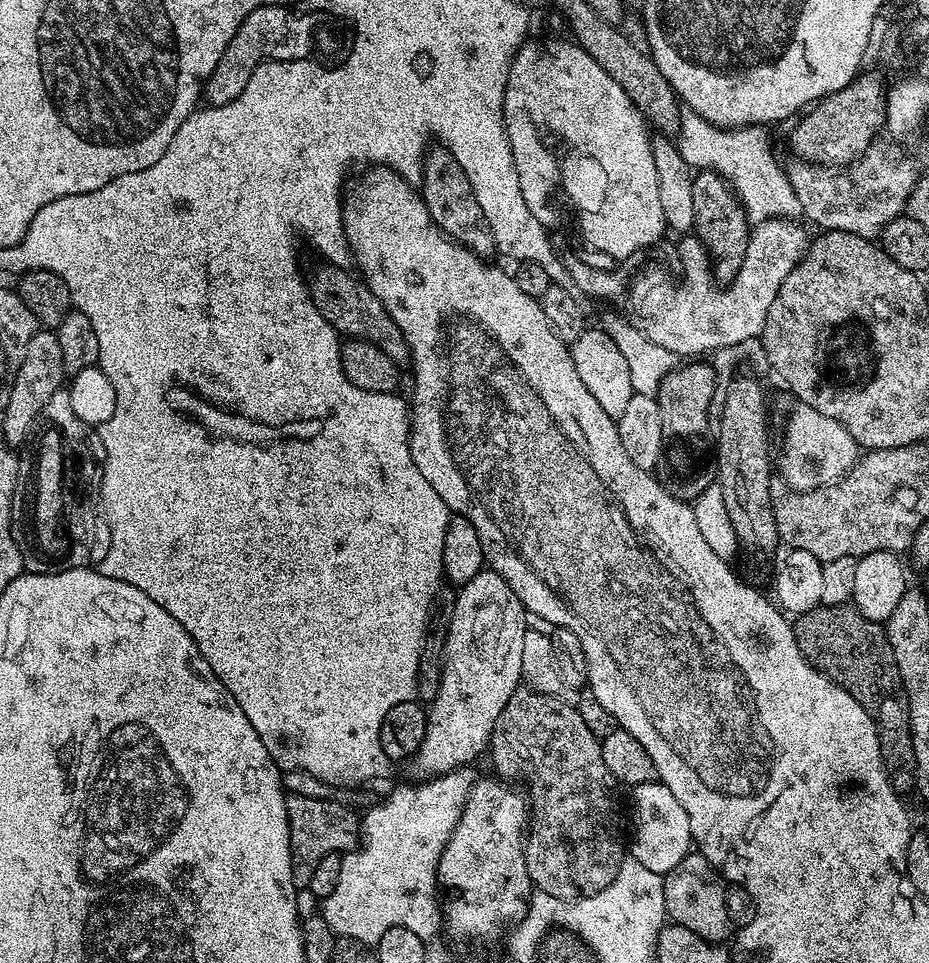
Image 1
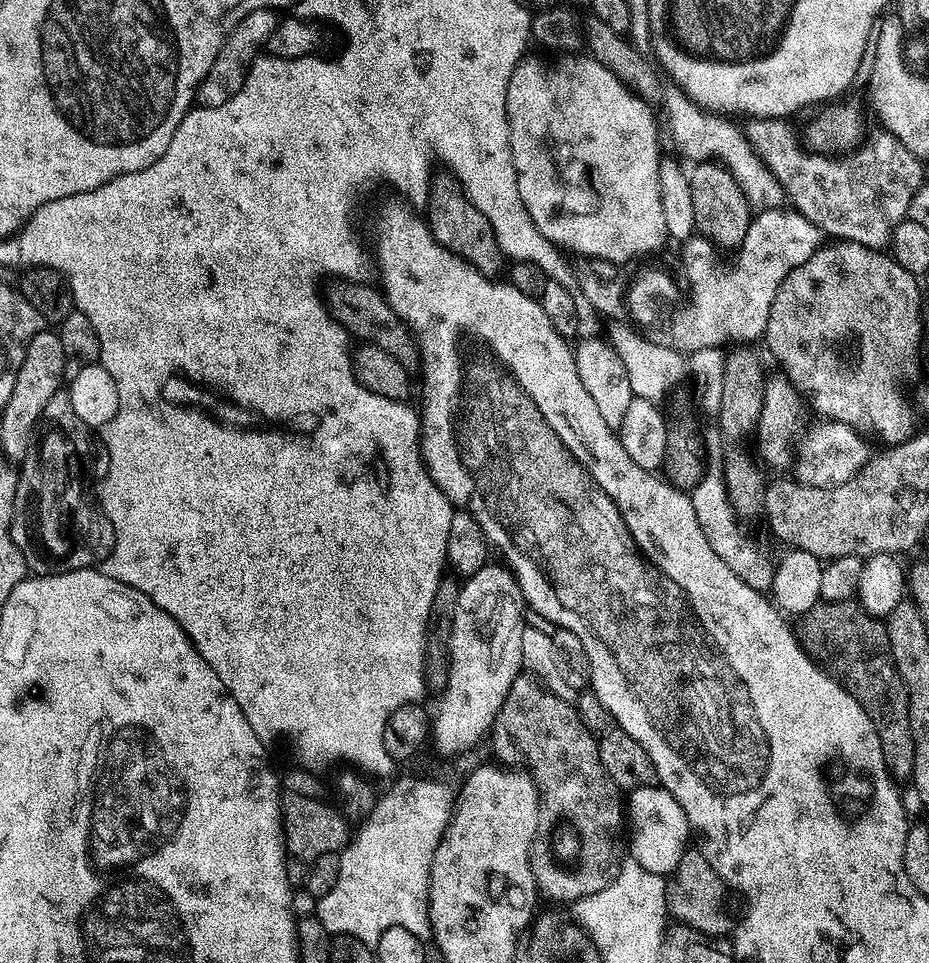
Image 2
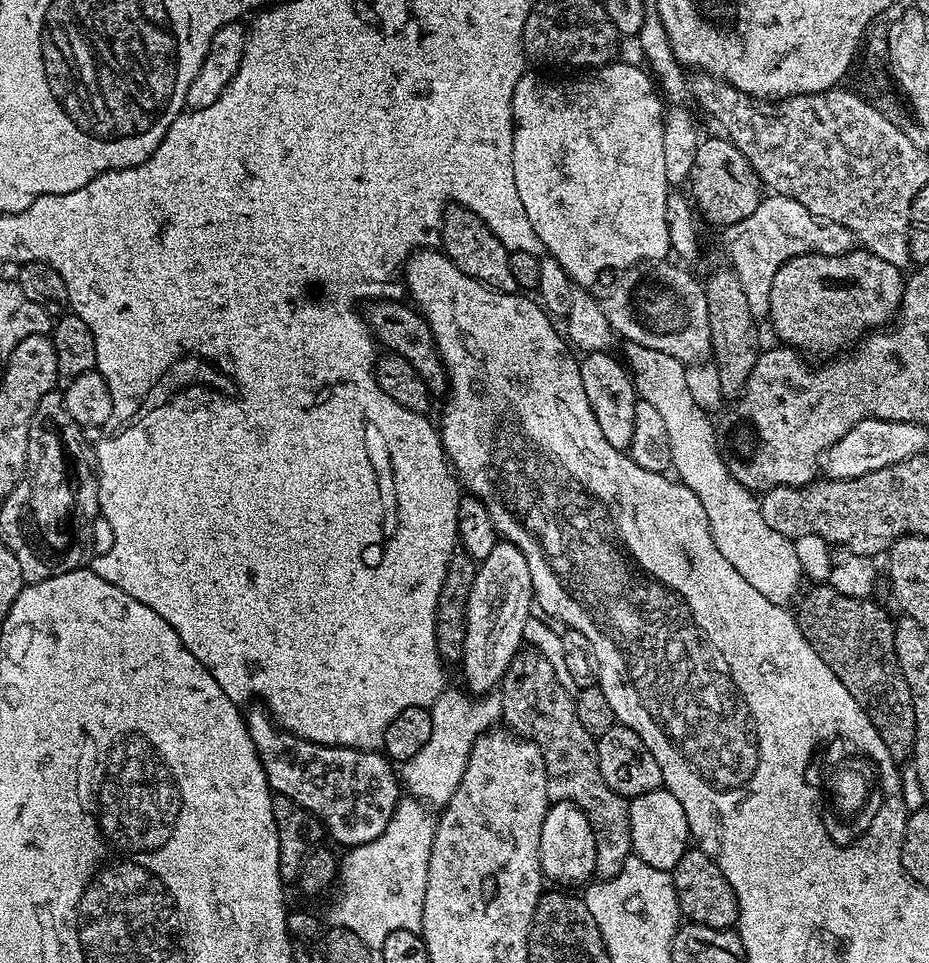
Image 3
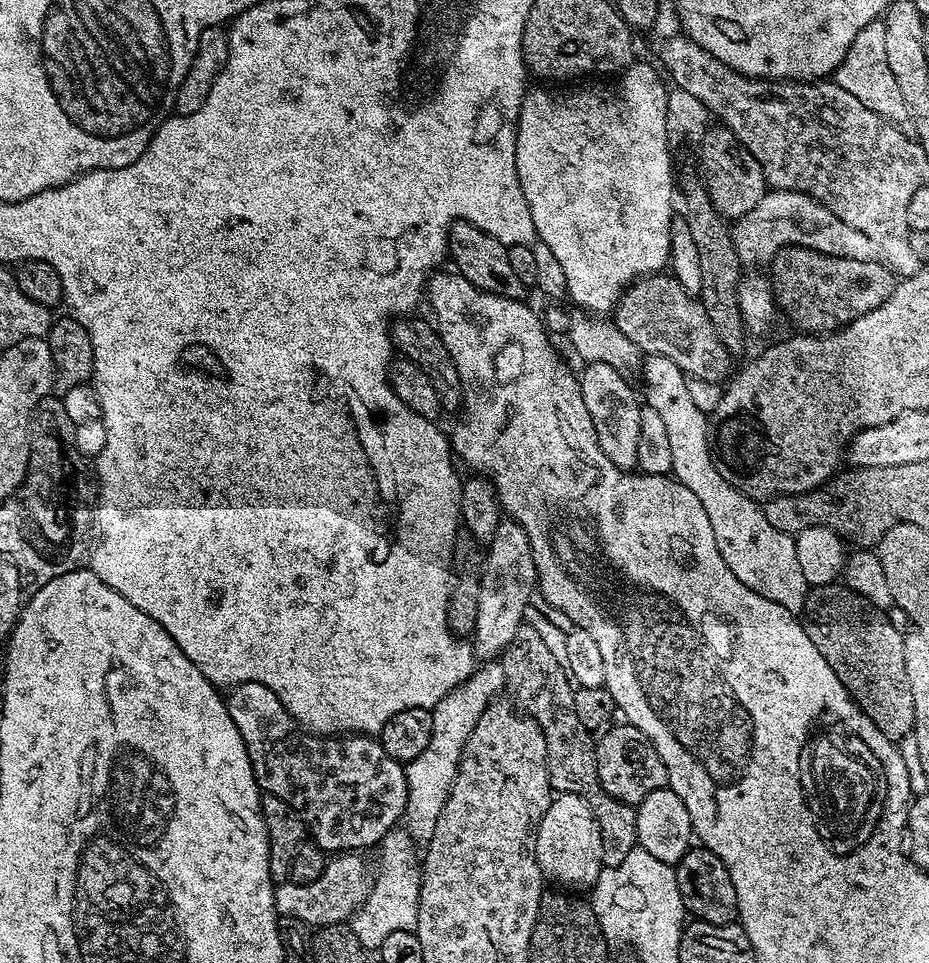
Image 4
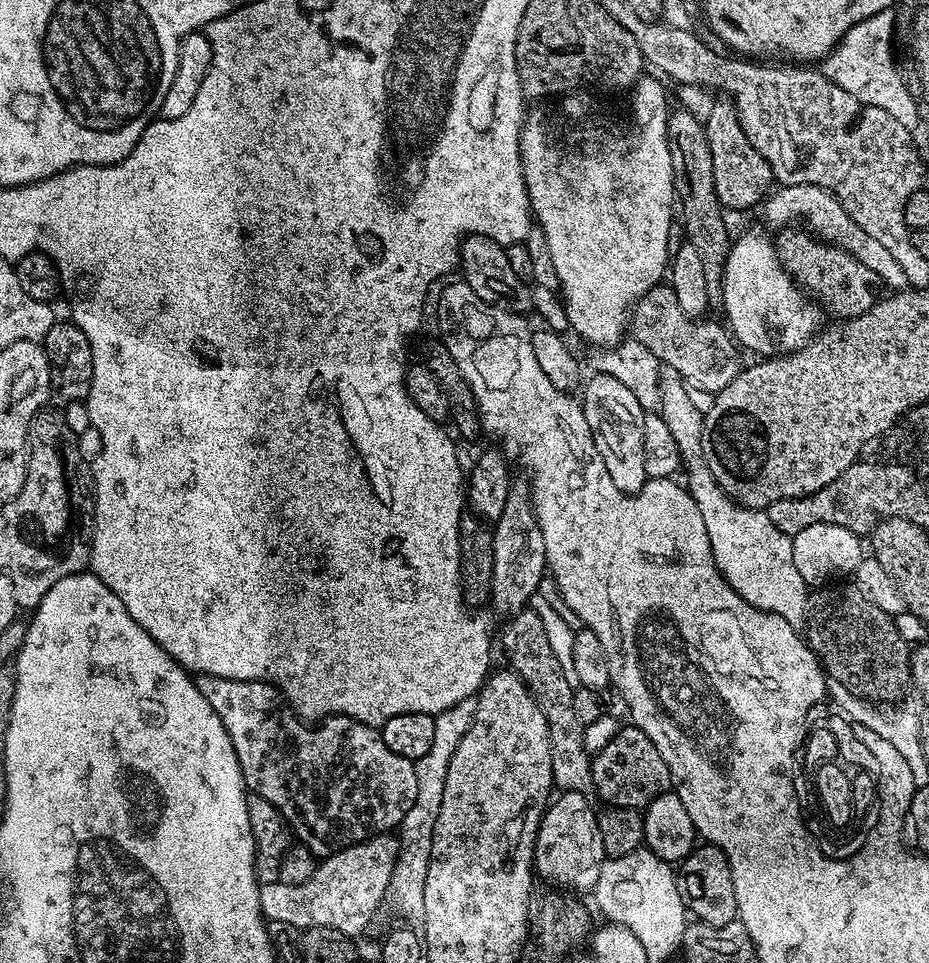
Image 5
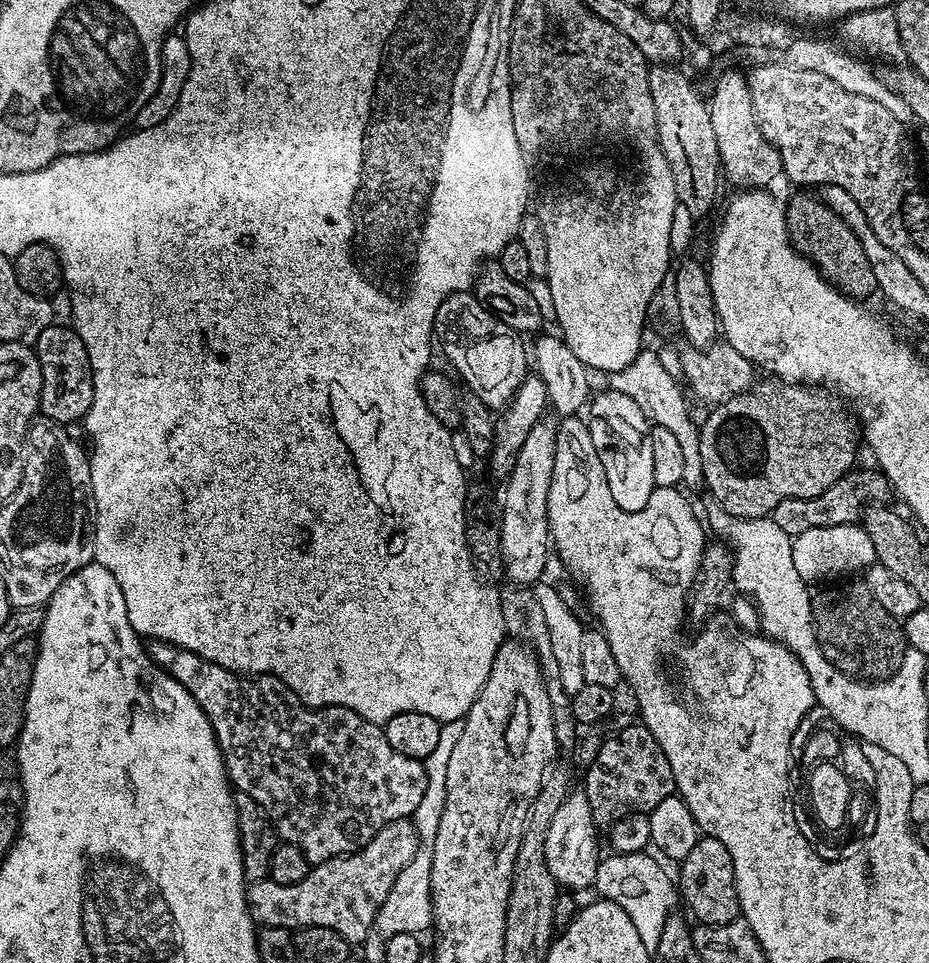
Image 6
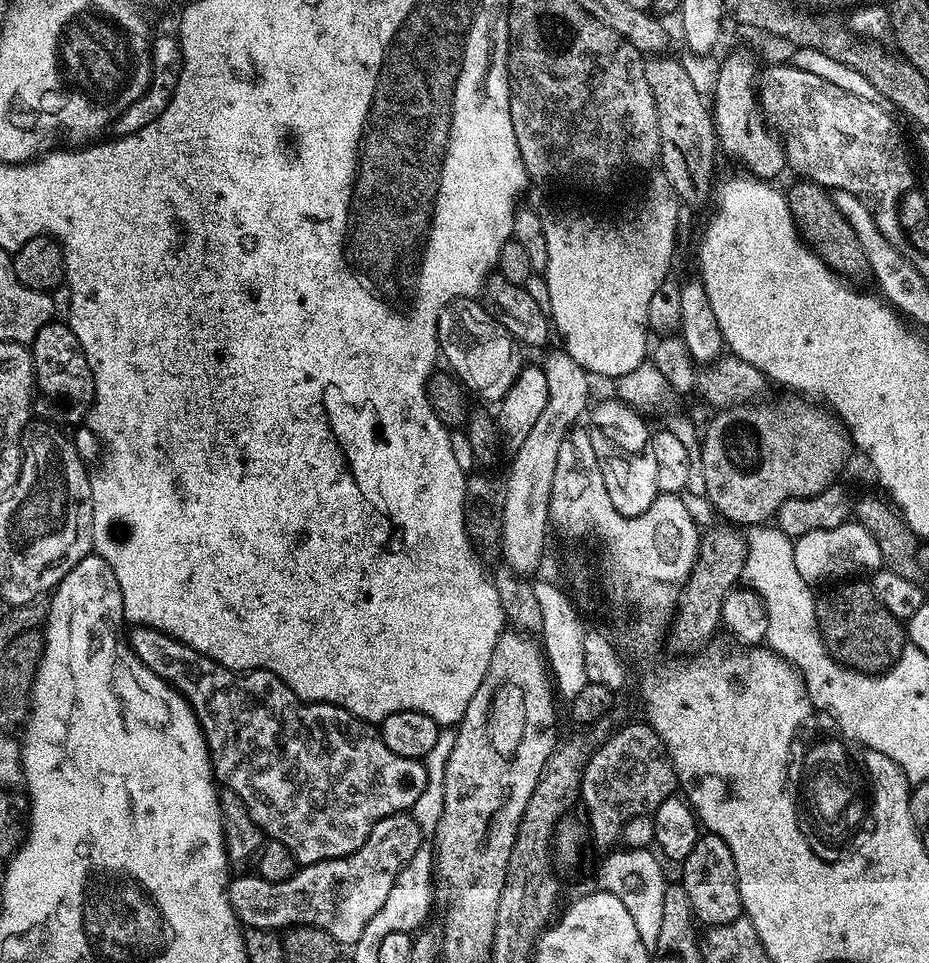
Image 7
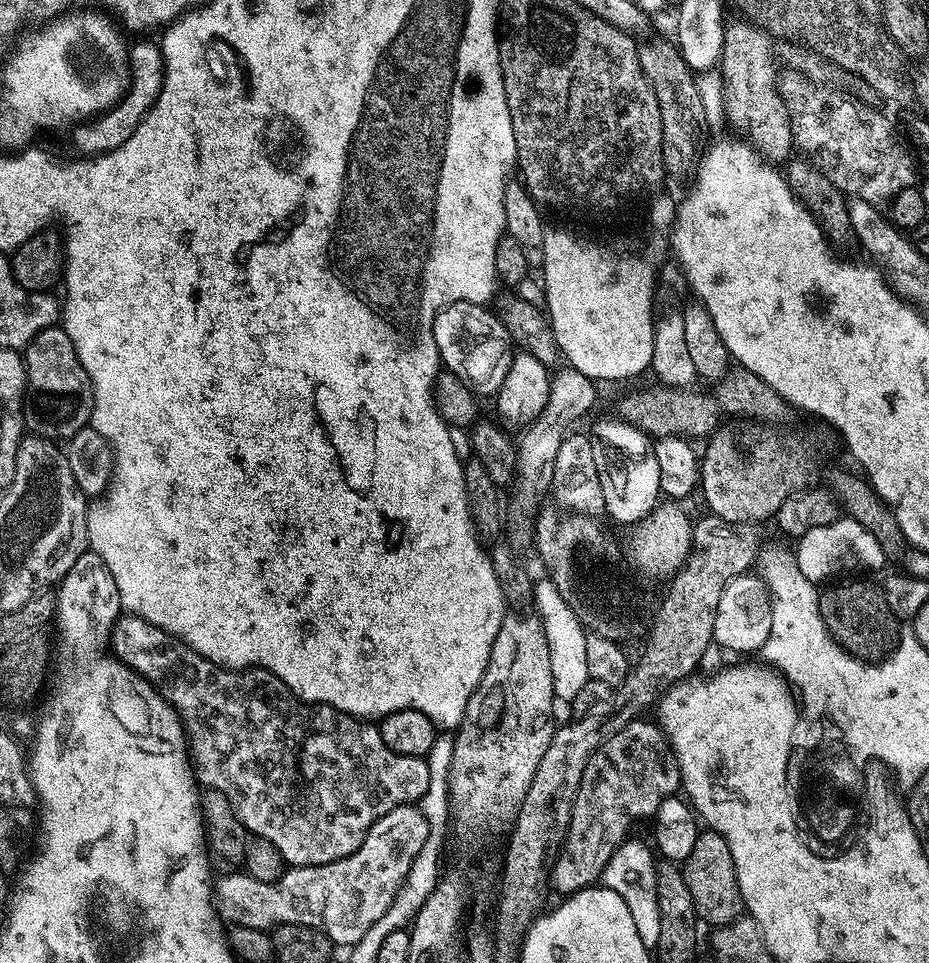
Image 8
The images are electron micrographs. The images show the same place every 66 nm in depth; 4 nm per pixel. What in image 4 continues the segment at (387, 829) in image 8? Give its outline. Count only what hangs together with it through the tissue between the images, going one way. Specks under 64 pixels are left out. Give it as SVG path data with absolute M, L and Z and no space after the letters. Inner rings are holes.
M356 852L333 855L324 868L322 878L314 878L314 882L309 884L289 882L275 885L277 913L281 917L298 918L298 922L309 926L342 924L352 920L363 906L373 884L368 864L360 856L363 855Z

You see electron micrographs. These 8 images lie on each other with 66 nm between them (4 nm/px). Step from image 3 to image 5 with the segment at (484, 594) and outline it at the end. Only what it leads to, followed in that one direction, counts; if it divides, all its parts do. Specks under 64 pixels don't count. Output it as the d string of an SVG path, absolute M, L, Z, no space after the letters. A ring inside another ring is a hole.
M520 482L513 483L508 492L506 510L502 510L502 519L495 521L492 528L492 541L494 578L490 597L491 607L494 606L505 614L518 612L537 595L536 587L539 586L540 579L545 579L546 576L542 530L536 521L536 511L532 509L529 489L525 485L523 488Z

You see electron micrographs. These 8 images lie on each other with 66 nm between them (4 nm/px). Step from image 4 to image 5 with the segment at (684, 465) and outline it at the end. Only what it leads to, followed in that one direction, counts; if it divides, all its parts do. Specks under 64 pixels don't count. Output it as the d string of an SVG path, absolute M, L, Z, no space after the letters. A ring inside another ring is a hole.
M664 368L660 374L660 384L661 402L658 412L666 426L670 426L670 434L674 434L674 442L678 442L681 457L686 458L686 490L691 494L692 501L698 502L700 523L706 526L706 534L710 534L709 549L714 554L718 570L724 576L725 585L758 611L778 614L795 626L803 625L808 615L810 588L794 566L791 549L793 537L782 534L782 530L770 522L767 511L747 508L737 500L731 500L718 486L718 482L714 482L714 474L710 474L710 466L706 466L706 458L702 454L702 408L692 401L693 393L678 370Z

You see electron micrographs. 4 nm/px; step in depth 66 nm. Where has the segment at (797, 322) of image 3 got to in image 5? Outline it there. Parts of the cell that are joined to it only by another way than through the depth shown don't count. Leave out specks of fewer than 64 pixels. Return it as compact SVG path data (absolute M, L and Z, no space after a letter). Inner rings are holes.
M792 226L779 231L775 235L774 243L781 266L825 313L833 312L836 316L844 316L843 318L861 316L881 299L882 285L878 274L855 260L843 248L826 244L807 231L797 230Z

